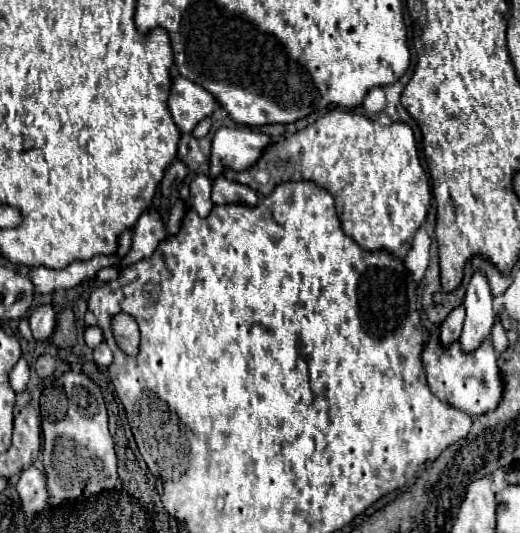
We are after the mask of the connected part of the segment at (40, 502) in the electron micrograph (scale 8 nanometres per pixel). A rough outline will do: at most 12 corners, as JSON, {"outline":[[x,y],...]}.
{"outline":[[26,468],[16,484],[24,512],[32,516],[48,504],[46,474]]}

